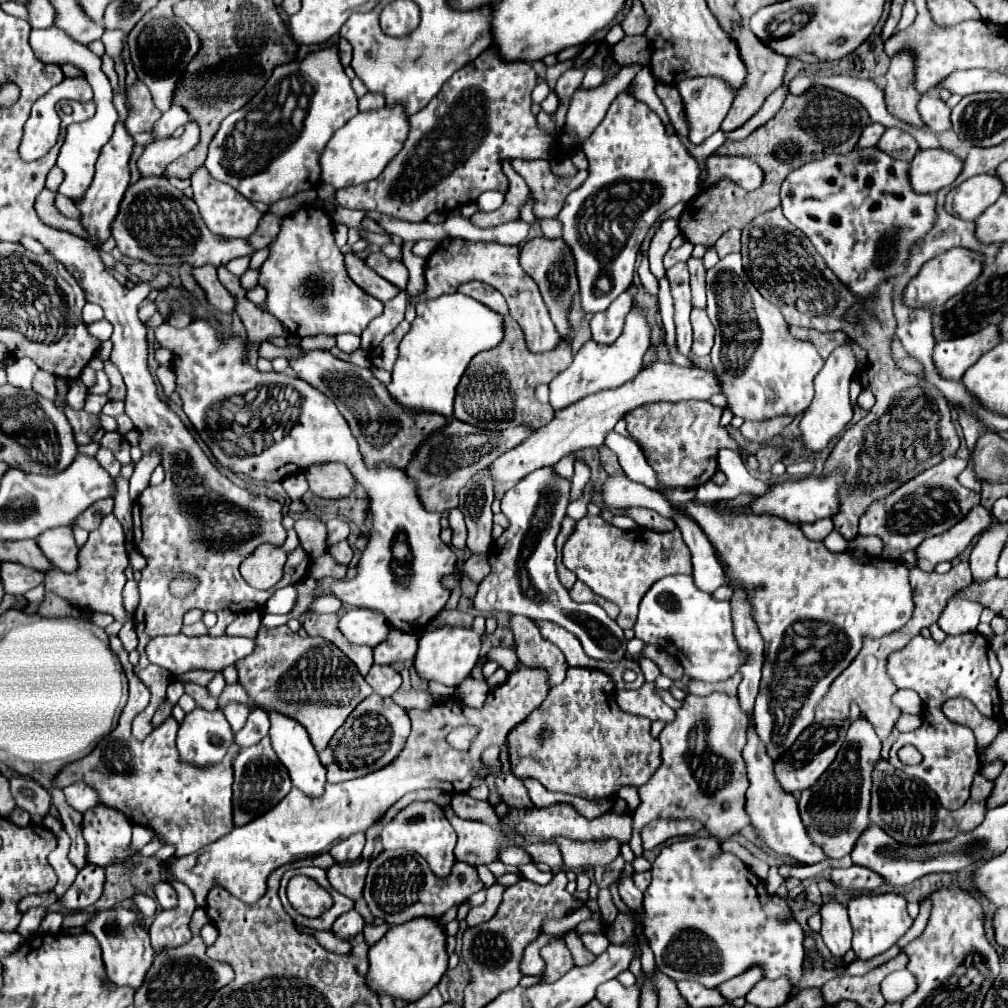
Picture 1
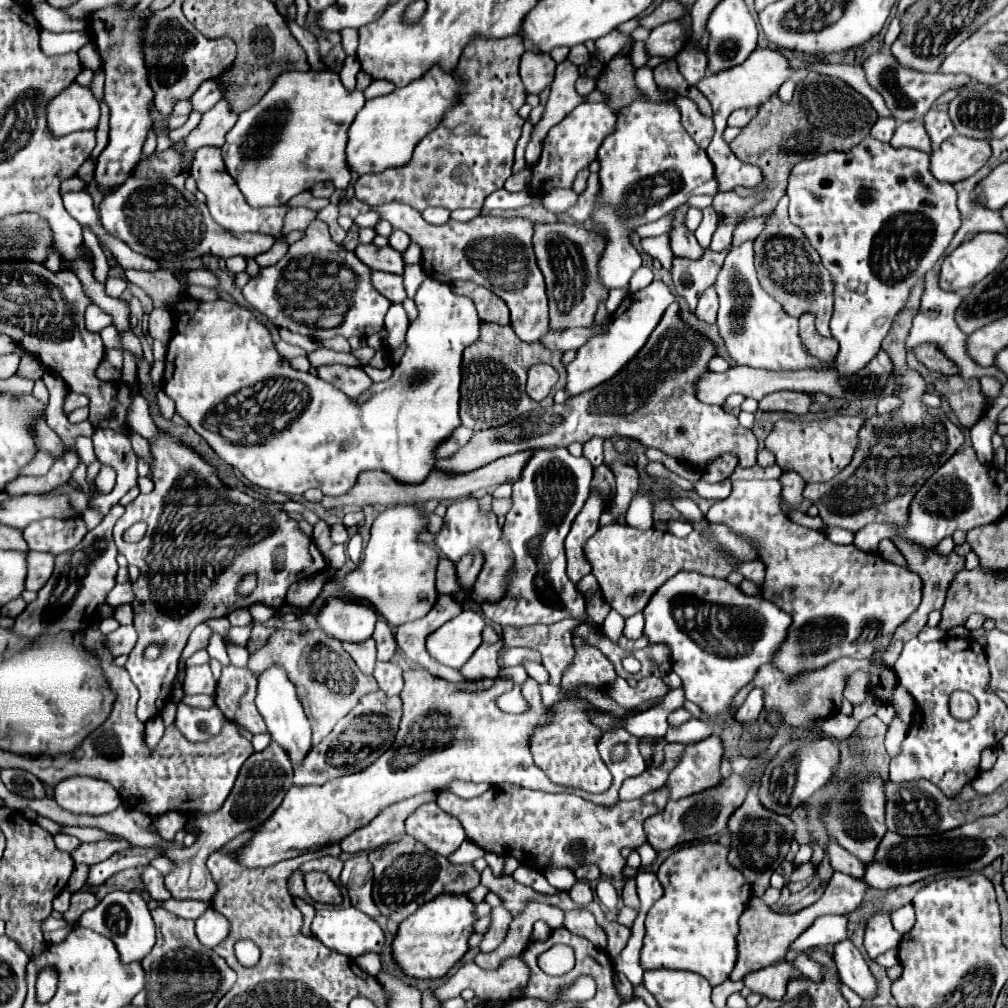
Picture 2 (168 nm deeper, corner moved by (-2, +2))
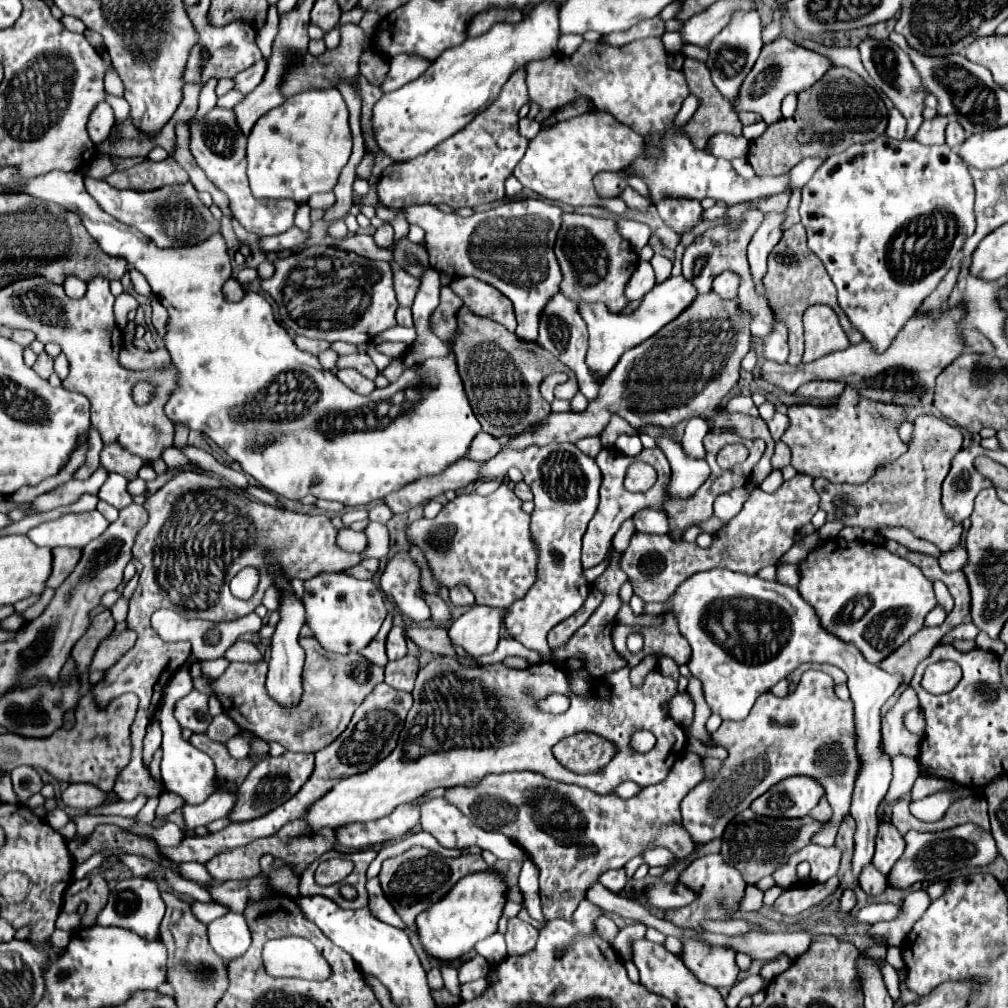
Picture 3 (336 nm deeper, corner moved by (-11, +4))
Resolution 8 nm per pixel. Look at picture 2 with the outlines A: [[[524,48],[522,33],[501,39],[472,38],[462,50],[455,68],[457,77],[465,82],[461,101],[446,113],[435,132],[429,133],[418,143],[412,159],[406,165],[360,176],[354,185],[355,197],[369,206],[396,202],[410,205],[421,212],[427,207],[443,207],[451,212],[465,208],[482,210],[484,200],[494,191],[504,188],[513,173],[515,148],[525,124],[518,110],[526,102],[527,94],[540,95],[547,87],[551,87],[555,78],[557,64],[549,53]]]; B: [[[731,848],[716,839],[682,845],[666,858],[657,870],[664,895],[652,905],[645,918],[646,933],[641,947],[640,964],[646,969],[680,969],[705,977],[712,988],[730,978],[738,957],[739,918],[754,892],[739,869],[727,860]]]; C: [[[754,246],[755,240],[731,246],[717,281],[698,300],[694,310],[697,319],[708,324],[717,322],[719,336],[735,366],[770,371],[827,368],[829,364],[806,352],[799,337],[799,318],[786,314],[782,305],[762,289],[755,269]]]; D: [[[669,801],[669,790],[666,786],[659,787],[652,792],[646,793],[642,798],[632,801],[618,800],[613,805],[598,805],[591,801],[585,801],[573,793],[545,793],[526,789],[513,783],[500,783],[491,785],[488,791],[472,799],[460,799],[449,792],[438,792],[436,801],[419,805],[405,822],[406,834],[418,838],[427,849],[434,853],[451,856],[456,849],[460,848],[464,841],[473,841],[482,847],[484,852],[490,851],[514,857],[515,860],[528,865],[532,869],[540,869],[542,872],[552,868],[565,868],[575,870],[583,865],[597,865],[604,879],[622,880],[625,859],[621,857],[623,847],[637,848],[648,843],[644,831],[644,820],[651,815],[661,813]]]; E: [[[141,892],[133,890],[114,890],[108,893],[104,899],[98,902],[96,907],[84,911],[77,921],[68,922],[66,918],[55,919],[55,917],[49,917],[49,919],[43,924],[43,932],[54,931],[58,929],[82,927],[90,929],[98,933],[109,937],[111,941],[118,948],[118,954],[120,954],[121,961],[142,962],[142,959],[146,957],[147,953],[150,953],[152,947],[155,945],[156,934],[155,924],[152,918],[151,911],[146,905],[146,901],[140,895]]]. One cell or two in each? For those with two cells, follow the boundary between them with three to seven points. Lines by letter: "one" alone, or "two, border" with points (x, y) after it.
A: two, border (526, 50), (521, 55), (518, 72), (521, 83), (527, 93)
B: one
C: two, border (714, 284), (718, 298), (717, 321)
D: two, border (434, 802), (461, 823), (467, 839)
E: one

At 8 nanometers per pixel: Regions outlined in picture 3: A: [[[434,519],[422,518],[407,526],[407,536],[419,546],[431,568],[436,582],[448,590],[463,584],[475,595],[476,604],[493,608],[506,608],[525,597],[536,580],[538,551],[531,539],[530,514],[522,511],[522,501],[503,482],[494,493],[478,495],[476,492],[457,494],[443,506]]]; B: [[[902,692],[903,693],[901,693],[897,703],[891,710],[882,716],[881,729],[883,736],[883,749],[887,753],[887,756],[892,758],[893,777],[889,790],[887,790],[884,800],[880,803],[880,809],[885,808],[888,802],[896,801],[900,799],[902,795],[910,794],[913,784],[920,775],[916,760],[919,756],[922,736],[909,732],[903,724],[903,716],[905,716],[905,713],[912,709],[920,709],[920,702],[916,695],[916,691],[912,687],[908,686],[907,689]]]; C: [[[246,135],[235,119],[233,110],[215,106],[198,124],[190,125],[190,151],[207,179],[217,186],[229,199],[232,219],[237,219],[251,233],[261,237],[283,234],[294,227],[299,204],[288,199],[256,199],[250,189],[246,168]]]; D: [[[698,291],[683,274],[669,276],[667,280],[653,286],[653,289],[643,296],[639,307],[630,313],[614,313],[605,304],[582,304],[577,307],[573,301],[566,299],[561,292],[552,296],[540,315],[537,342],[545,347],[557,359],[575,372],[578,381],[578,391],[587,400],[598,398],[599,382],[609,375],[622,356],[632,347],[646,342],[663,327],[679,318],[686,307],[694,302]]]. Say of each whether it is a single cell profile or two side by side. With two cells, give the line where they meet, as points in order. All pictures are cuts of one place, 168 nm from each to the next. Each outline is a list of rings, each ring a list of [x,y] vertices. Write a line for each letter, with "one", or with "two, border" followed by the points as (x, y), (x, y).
A: one
B: two, border (892, 758), (896, 754), (902, 753), (915, 760)
C: one
D: two, border (577, 307), (587, 330), (584, 363), (598, 382)

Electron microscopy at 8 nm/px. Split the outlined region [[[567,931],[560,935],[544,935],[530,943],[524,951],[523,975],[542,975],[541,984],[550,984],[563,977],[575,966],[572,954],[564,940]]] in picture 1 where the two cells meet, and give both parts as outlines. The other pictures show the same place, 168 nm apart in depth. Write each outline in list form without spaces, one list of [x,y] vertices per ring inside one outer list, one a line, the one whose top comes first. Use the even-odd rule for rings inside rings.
[[[567,931],[560,933],[560,935],[540,934],[535,941],[532,941],[530,946],[527,947],[527,950],[524,951],[522,964],[523,975],[542,975],[546,968],[546,962],[540,955],[542,948],[553,941],[564,941],[566,935]]]
[[[563,940],[553,941],[542,948],[541,957],[546,962],[546,968],[542,974],[541,984],[550,984],[563,977],[567,971],[575,966],[572,954]]]

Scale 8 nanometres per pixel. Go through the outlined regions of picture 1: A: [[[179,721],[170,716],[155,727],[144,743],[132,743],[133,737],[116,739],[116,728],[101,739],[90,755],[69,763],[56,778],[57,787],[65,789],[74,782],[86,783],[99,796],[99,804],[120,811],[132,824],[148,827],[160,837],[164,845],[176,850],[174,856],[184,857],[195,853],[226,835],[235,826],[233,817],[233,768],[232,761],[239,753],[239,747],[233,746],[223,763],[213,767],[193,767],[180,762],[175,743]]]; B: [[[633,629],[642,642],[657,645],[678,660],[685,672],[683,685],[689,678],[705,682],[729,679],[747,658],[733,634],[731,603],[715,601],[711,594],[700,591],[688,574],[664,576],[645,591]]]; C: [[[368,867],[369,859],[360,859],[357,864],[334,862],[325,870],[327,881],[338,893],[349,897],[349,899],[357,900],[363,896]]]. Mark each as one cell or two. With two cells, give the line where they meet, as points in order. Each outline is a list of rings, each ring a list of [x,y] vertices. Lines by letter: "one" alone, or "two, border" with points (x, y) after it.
A: one
B: one
C: one

